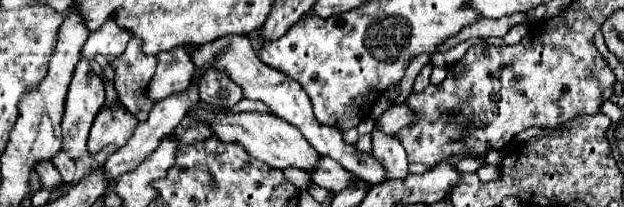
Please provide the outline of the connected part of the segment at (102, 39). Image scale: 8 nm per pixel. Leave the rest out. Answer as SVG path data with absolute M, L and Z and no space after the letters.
M106 23L102 31L94 31L94 35L88 35L88 41L82 49L82 57L94 59L96 55L106 55L106 57L120 57L130 41L130 35L126 31L118 31L112 23Z

